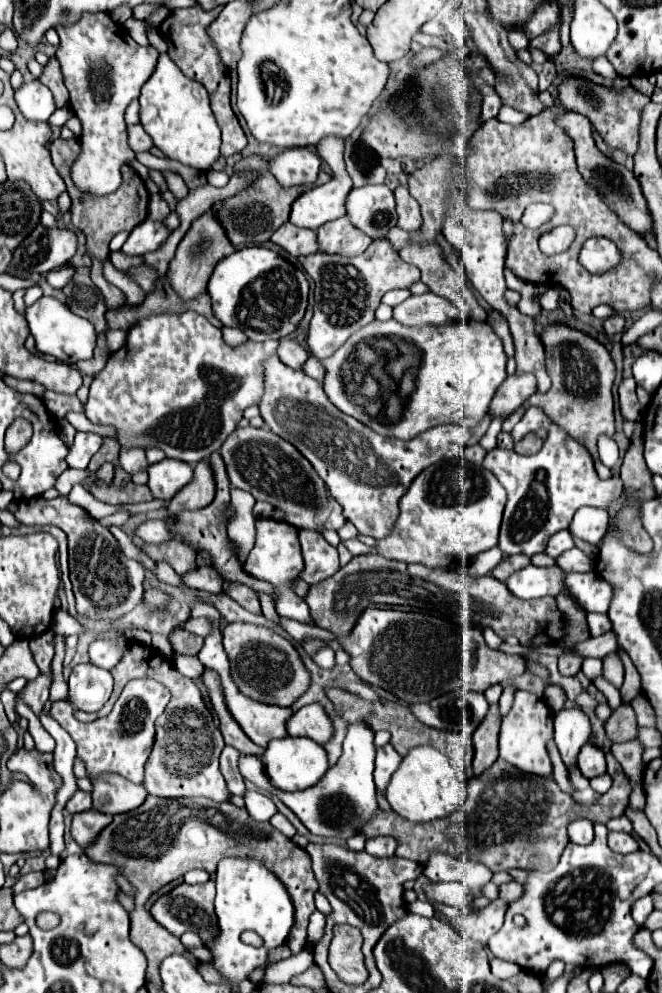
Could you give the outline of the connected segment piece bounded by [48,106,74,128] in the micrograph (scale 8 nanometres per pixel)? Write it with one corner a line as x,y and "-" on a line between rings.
64,106
64,108
58,108
58,110
50,116
48,124
50,124
52,128
54,128
54,126
58,126
58,128
60,128
60,126
64,126
72,116
74,116
74,114
72,114
72,110
70,110
68,106

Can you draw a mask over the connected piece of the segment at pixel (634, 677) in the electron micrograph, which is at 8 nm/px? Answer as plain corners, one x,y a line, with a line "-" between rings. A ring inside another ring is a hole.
620,650
618,656
620,656
620,660
622,660
622,664
624,664
624,672
626,672
624,684
622,684
622,688
620,688
620,694
622,694
622,700
624,700
624,702
630,702
634,696
640,694
640,676
638,676
638,670
634,668
630,656
626,656
626,652

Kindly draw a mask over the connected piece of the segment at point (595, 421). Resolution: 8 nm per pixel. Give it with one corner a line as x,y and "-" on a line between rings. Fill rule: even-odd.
550,324
544,328
542,332
542,342
544,342
544,348
546,348
546,370
548,370
548,376
552,380
552,386
548,392
536,392
532,394
516,412
512,412
506,420
504,420
504,426
502,430
504,432
510,432
518,422
520,418
524,416
526,408
528,406
540,406
558,426
564,426
564,430
578,442
582,442
594,456
594,460
598,460
598,436
606,434
606,436
614,436
614,410
612,410
612,382
614,382
614,362
608,354
608,350
604,348
604,344
600,344
598,340
578,332
578,330
572,330
564,324

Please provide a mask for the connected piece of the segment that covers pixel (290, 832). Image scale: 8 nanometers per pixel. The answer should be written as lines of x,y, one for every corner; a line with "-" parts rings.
280,812
278,814
274,814
272,818
270,818
270,824
274,824
274,828
276,830
280,830
284,836
288,836
288,838
292,838
294,834
296,834
296,830
294,830
294,826
286,820
286,816
282,816

